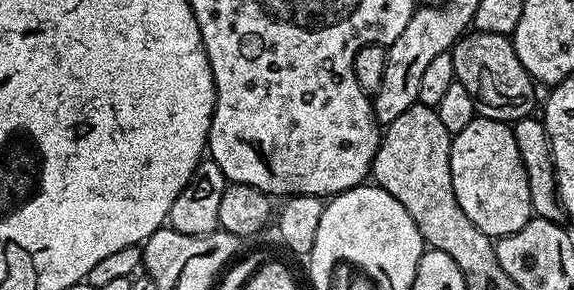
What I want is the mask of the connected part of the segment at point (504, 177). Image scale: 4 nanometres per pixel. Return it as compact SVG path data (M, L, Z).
M475 116L464 131L453 134L450 142L452 191L464 207L464 215L492 239L507 237L529 223L530 192L528 175L516 148L516 135L505 121Z

